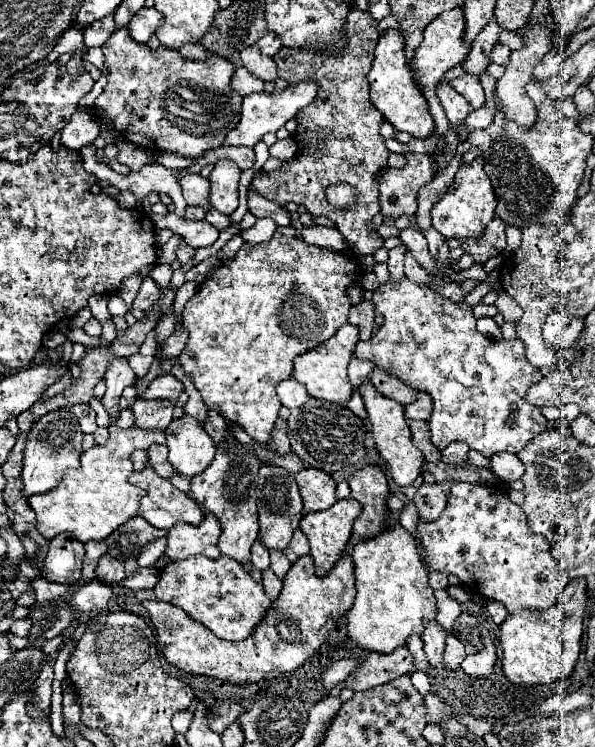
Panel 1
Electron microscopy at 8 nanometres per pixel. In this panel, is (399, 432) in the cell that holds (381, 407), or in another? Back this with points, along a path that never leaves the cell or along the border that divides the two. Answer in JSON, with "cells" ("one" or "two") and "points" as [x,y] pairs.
{"cells":"one","points":[[383,423]]}

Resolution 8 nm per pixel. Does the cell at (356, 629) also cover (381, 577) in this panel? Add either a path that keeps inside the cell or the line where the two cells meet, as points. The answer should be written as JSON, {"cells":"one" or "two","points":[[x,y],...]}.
{"cells":"one","points":[[363,601]]}

